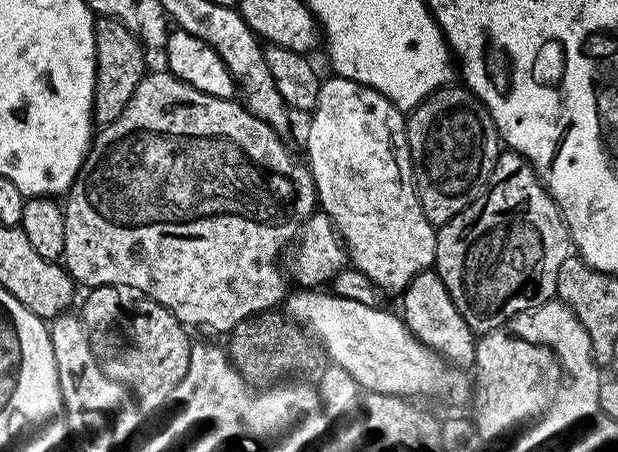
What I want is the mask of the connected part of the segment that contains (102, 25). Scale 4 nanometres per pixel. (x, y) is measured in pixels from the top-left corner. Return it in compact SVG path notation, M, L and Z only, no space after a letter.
M101 16L95 22L95 106L93 120L96 125L102 126L117 122L121 114L125 114L125 106L129 106L129 98L133 98L133 90L143 81L149 65L143 57L143 44L135 37L136 33L126 28L119 20L108 16Z

